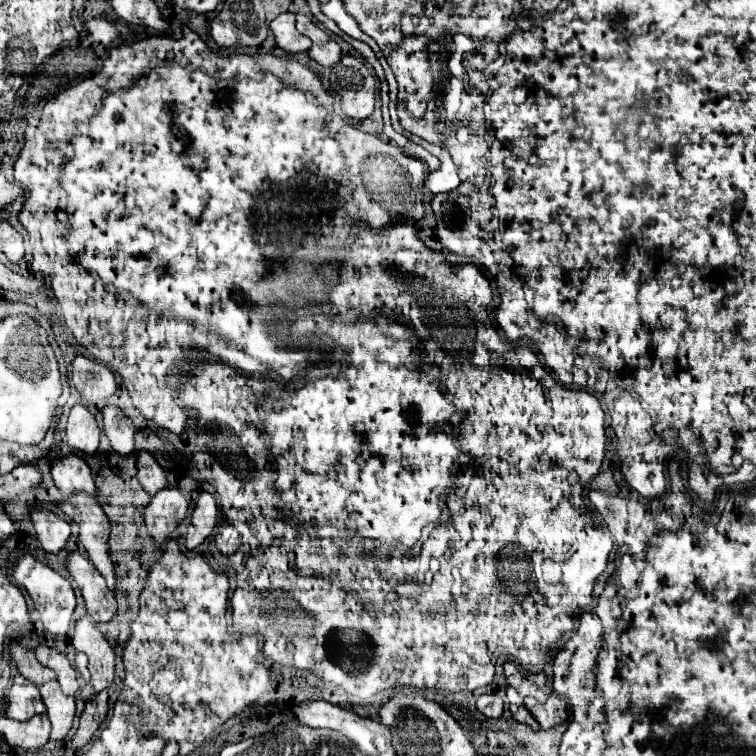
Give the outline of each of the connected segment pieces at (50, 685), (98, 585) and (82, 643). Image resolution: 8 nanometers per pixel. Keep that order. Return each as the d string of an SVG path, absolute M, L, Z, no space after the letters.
M58 680L42 684L40 694L46 704L46 714L52 722L50 740L62 740L72 728L72 720L74 720L74 712L76 712L74 696L62 694Z
M78 550L66 554L66 570L72 580L82 590L84 602L88 612L92 614L94 622L108 622L116 614L116 600L114 592L108 590L106 580L100 576L96 566Z
M80 618L76 622L72 646L76 648L76 652L84 652L88 656L88 670L92 674L94 692L106 690L114 680L116 654L90 618Z

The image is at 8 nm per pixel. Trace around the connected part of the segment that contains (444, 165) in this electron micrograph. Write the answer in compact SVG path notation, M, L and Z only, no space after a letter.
M444 151L444 154L438 154L438 158L440 158L441 166L438 170L434 170L434 172L430 172L428 174L428 178L426 178L424 182L424 186L432 192L432 194L436 194L436 192L450 192L450 190L454 190L456 186L460 185L460 178L458 176L458 172L456 172L456 166L454 166L454 162L447 151Z

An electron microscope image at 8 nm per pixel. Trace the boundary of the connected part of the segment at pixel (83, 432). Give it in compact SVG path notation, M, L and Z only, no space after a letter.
M76 404L70 410L66 434L68 434L68 444L72 446L72 450L96 454L98 442L100 442L100 428L94 414L84 404Z

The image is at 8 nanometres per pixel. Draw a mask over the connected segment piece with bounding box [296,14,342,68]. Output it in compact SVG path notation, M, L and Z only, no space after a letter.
M296 14L296 28L300 34L304 34L312 40L308 56L314 58L318 64L330 68L340 60L340 56L342 56L340 46L332 40L332 36L324 28L320 28L316 22L312 22L310 16Z

